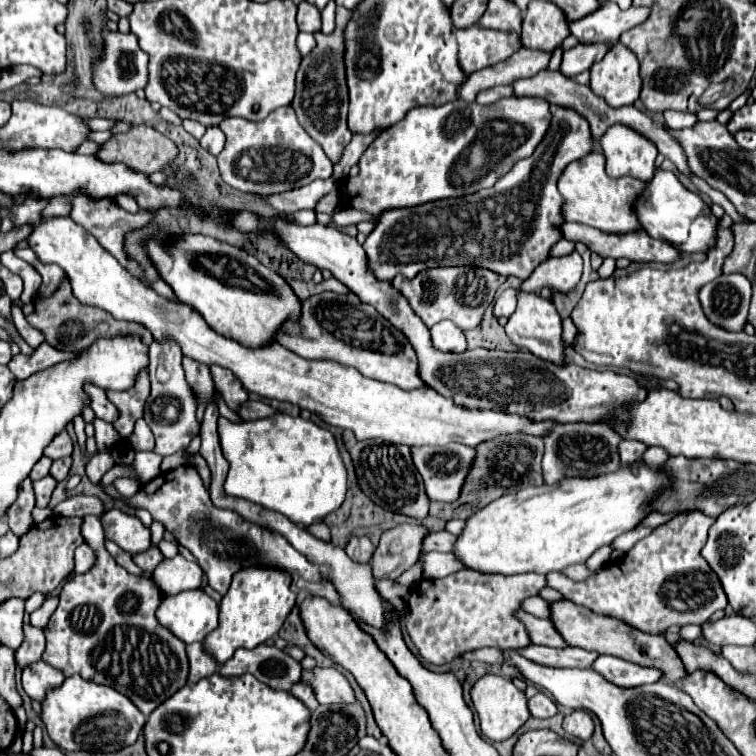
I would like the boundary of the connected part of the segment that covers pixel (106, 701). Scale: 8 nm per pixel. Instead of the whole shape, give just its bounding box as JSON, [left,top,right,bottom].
[41,675,145,753]

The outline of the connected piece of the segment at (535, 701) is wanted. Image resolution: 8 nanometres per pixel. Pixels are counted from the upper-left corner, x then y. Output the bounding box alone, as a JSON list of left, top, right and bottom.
[529,693,557,719]

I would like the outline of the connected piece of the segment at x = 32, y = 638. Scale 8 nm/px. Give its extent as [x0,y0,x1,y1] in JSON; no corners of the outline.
[15,623,45,667]

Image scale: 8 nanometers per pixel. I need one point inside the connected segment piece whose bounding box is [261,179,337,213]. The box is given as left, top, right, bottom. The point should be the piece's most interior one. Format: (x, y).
(305, 197)

